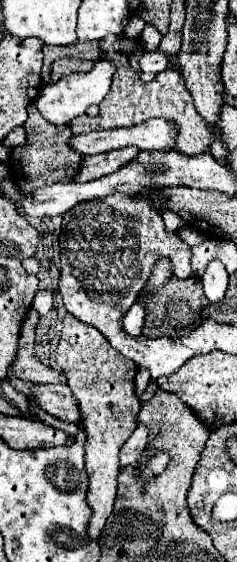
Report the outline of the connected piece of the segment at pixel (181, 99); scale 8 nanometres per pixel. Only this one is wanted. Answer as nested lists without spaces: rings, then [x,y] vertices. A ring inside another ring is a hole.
[[[113,34],[113,36],[101,38],[99,48],[101,48],[101,58],[113,60],[117,72],[113,76],[111,92],[99,104],[99,116],[91,118],[85,114],[69,124],[69,128],[75,134],[83,134],[91,130],[107,130],[107,128],[129,128],[129,126],[135,126],[149,118],[159,116],[159,118],[173,118],[173,122],[179,126],[179,140],[177,140],[175,150],[189,154],[189,156],[199,154],[199,152],[209,152],[213,134],[209,126],[205,124],[205,120],[195,110],[193,98],[189,90],[185,88],[185,82],[177,70],[168,69],[157,75],[151,82],[143,82],[139,60],[145,52],[141,48],[139,38],[127,38],[125,34]]]

